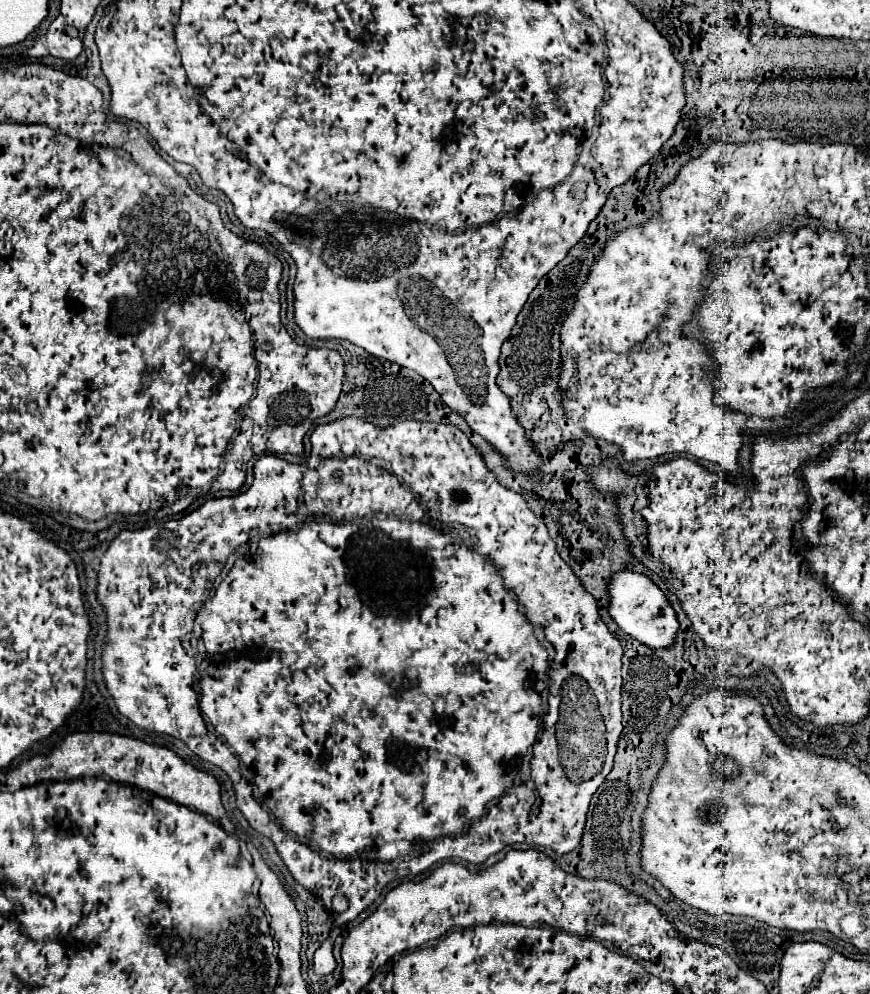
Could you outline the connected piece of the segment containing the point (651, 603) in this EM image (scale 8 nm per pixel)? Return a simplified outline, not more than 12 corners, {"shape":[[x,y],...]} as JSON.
{"shape":[[646,575],[608,581],[608,613],[652,649],[674,643],[676,613]]}

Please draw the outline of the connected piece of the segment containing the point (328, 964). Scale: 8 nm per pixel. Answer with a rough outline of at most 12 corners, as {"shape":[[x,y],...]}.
{"shape":[[332,941],[314,953],[314,973],[328,975],[336,969]]}

